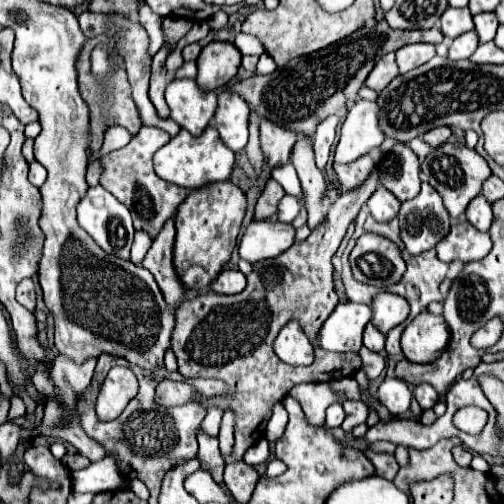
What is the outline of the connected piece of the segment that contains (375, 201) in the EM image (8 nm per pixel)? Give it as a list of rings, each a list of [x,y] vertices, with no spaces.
[[[382,184],[368,198],[366,206],[370,208],[370,214],[374,216],[376,222],[390,222],[400,210],[400,202],[390,194],[390,190],[384,190]]]

